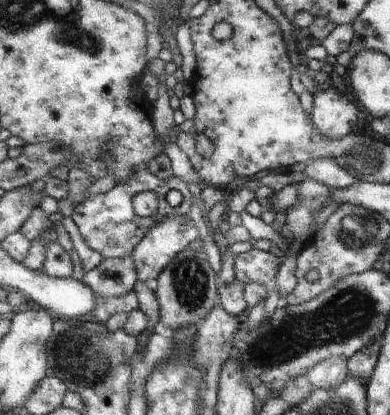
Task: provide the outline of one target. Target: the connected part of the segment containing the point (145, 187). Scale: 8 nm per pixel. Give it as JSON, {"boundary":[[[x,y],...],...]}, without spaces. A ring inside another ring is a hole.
{"boundary":[[[136,168],[136,174],[130,180],[124,180],[120,184],[115,184],[106,194],[96,194],[90,196],[88,200],[84,200],[82,204],[77,205],[71,218],[76,221],[84,240],[88,246],[96,252],[100,252],[104,259],[126,258],[132,256],[136,250],[137,244],[156,224],[174,218],[174,216],[188,216],[190,205],[196,200],[192,199],[192,194],[186,186],[186,182],[175,174],[167,180],[160,180],[156,174],[152,174],[148,168]],[[170,190],[178,190],[183,195],[183,200],[177,207],[172,207],[166,200],[166,194]],[[140,192],[155,192],[158,200],[158,208],[156,213],[149,217],[140,217],[134,208],[132,208],[132,200],[136,194]]]}

